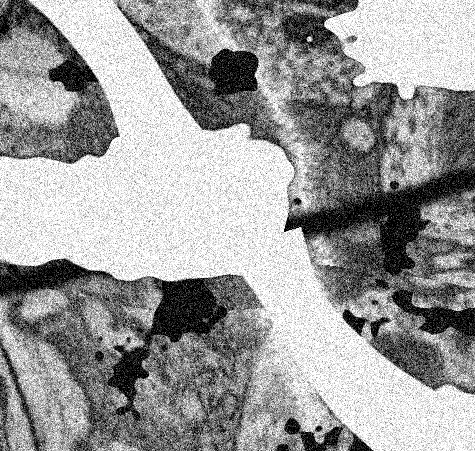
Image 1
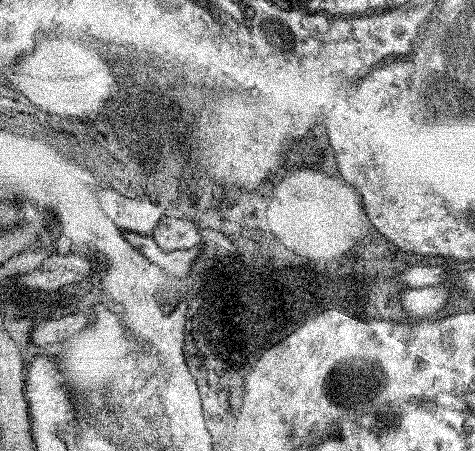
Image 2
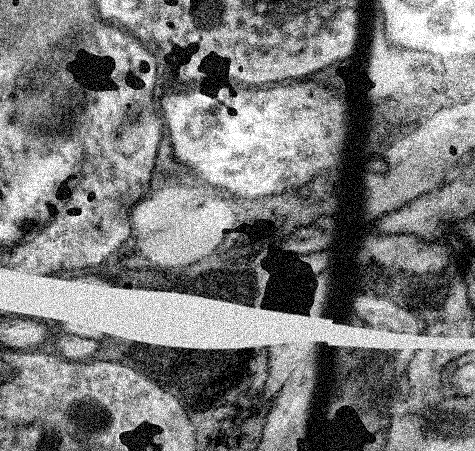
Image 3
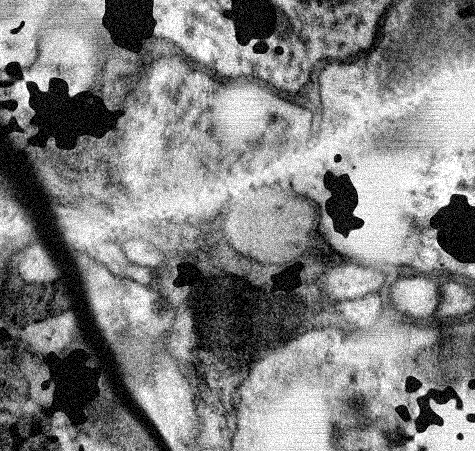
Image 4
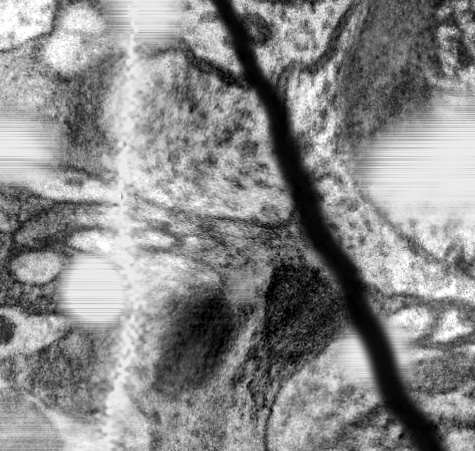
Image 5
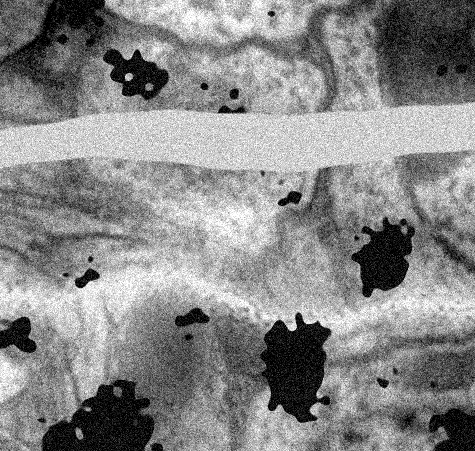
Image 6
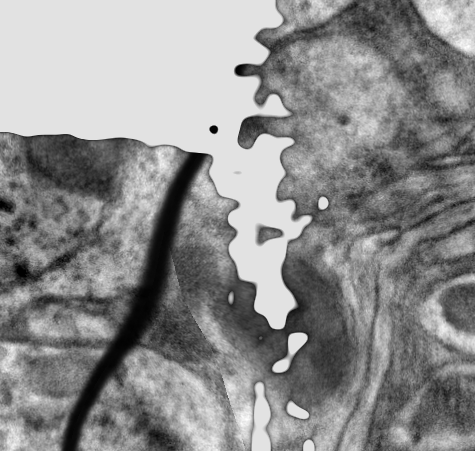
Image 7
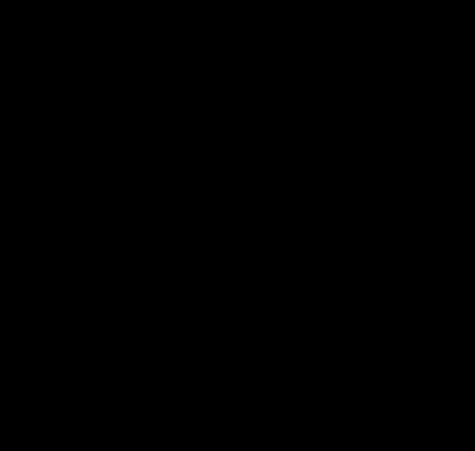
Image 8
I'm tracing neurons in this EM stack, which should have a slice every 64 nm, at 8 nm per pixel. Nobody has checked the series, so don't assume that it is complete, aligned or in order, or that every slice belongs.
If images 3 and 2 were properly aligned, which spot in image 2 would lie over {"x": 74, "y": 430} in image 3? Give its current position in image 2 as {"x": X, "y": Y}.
{"x": 363, "y": 399}

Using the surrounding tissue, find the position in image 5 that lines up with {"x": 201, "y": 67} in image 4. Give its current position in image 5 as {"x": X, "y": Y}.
{"x": 214, "y": 70}

